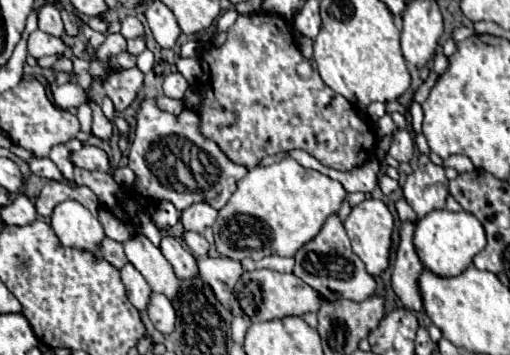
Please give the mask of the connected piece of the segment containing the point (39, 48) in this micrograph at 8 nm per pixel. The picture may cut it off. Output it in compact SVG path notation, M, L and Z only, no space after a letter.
M34 31L28 37L28 55L36 57L36 59L48 57L48 55L62 55L66 59L76 61L72 49L62 41L62 37L54 37L44 31Z

